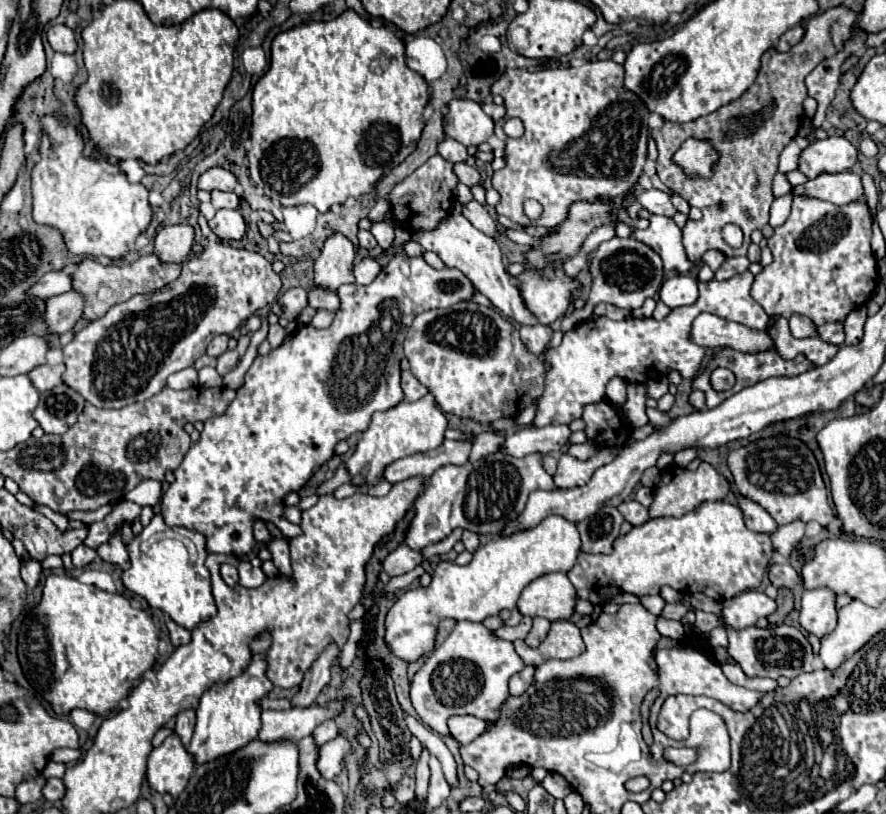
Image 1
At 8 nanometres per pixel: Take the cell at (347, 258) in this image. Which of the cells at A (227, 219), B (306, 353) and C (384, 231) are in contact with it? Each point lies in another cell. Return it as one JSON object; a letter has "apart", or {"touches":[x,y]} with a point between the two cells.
{"A":"apart","B":{"touches":[346,283]},"C":"apart"}

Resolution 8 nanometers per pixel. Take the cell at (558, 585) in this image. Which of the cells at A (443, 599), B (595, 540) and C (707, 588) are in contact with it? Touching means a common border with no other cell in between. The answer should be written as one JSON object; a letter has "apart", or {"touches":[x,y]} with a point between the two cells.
{"A":{"touches":[533,580]},"B":"apart","C":{"touches":[571,585]}}

